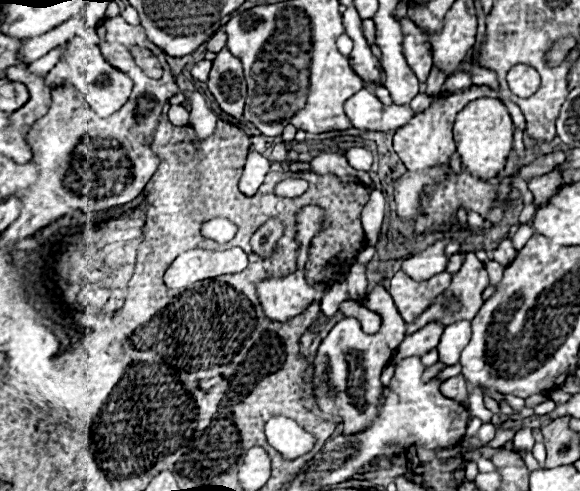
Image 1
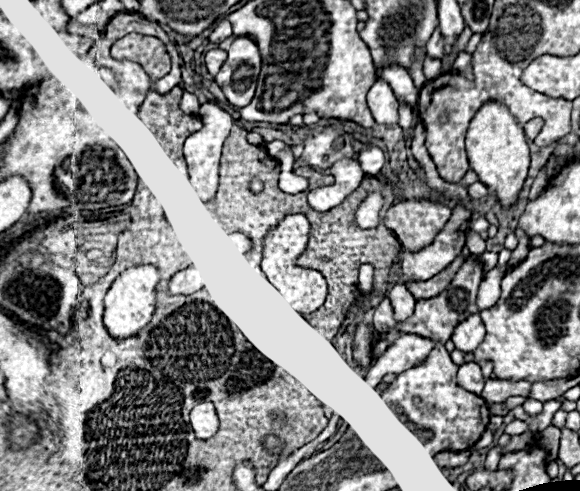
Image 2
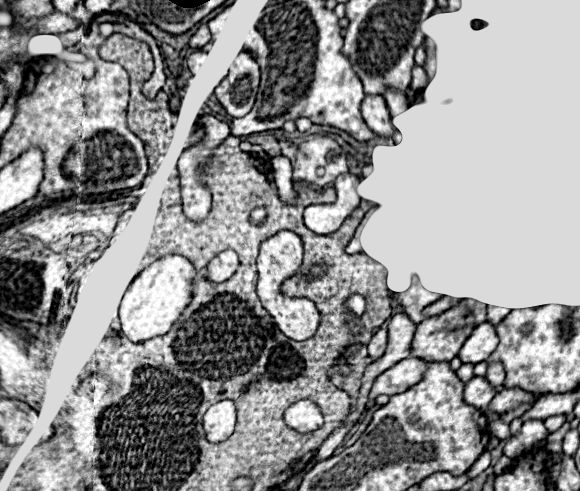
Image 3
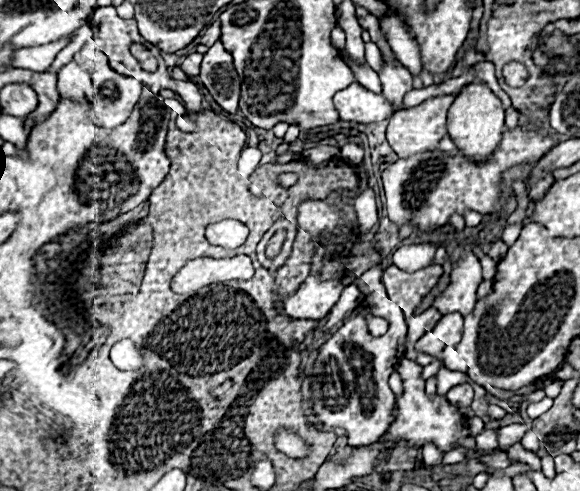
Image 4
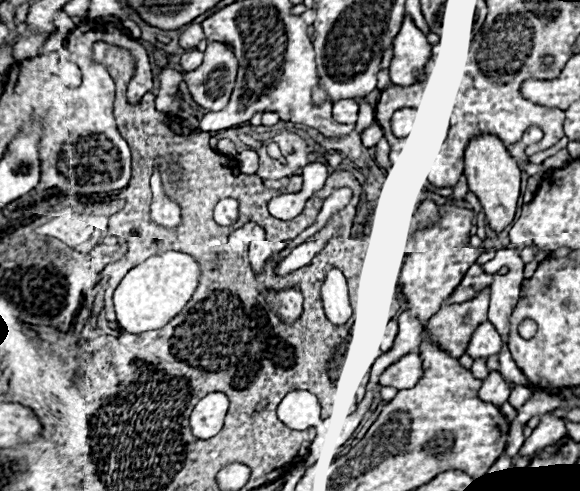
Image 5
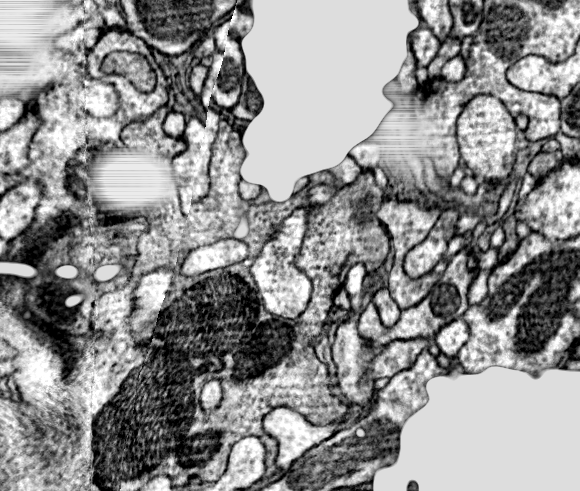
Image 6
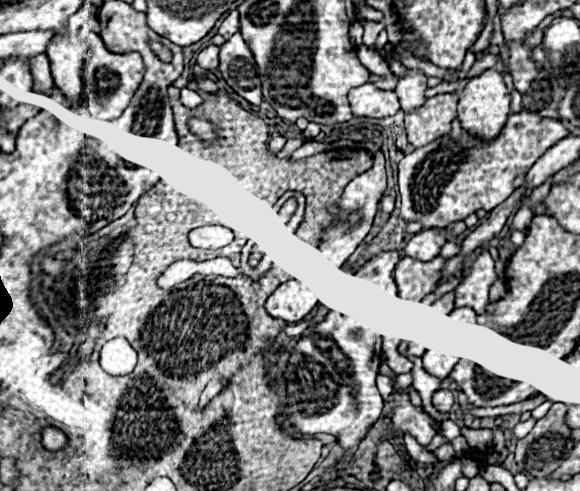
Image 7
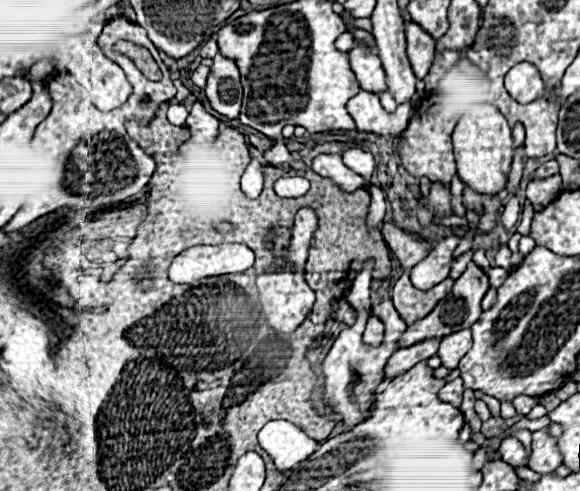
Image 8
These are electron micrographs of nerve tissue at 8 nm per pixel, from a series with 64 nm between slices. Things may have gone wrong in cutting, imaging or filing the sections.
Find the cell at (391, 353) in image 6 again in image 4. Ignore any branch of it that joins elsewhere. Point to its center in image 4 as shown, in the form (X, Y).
(433, 344)

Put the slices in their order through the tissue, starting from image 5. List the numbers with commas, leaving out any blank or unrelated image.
5, 3, 2, 6, 8, 1, 4, 7

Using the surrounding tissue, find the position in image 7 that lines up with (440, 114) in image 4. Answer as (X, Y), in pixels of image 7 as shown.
(451, 108)

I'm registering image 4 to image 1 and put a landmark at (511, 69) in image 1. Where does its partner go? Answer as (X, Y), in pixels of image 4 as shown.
(504, 62)

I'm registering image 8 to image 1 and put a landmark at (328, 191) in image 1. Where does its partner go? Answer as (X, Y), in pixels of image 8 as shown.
(329, 191)

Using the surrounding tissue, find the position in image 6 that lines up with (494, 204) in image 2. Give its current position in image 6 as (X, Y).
(484, 199)

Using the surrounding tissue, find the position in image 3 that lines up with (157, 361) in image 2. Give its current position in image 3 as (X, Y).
(179, 357)

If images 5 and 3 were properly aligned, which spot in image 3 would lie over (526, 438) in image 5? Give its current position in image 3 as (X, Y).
(505, 441)

